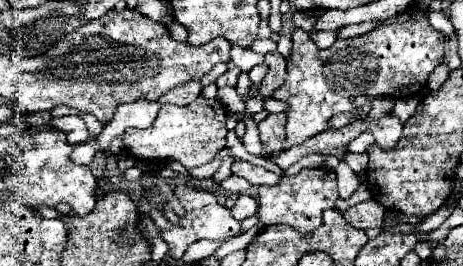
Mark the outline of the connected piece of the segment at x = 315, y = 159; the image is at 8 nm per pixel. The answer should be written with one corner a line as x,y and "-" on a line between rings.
311,154
308,156
304,156
300,161
283,170
283,175
296,175
300,172
300,170
305,168
321,168
324,165
324,160
325,158
322,154

